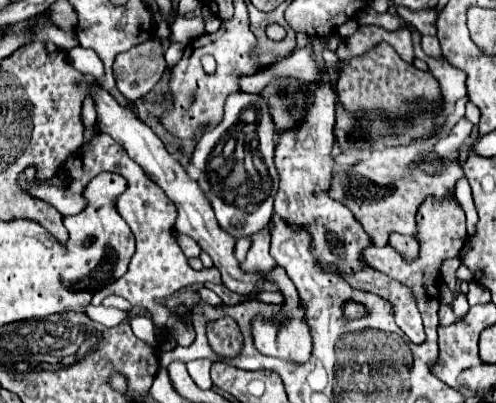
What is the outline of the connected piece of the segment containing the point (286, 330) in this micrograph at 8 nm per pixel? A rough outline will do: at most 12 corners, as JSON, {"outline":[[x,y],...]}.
{"outline":[[282,267],[266,279],[284,295],[274,321],[256,319],[260,353],[308,361],[312,339],[298,291]]}

